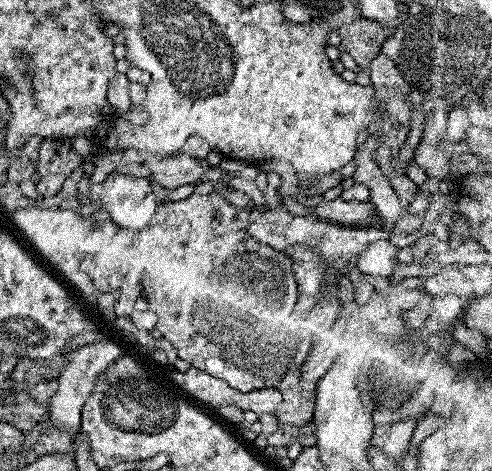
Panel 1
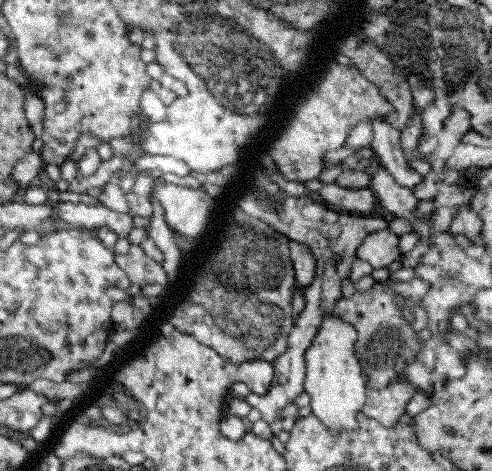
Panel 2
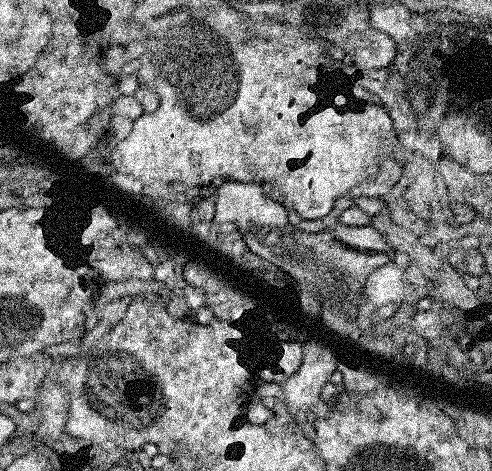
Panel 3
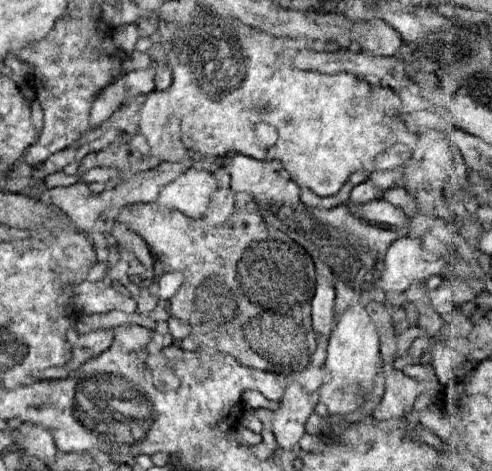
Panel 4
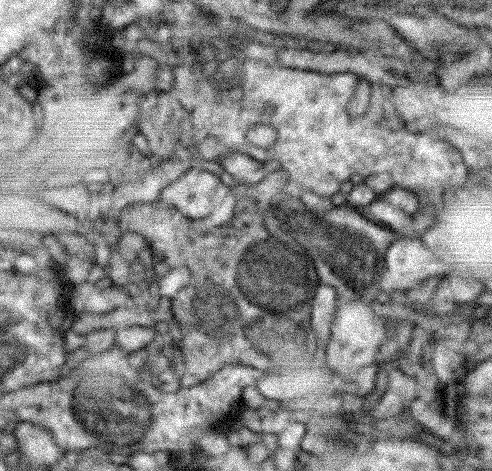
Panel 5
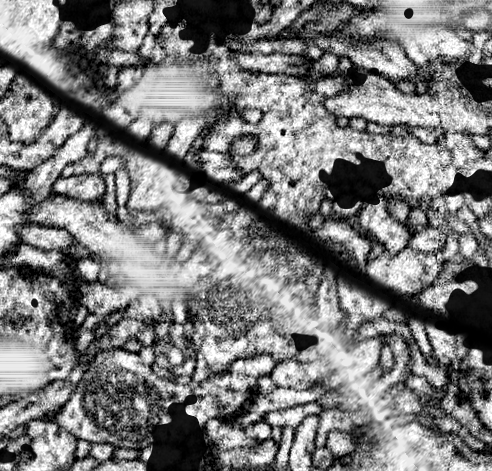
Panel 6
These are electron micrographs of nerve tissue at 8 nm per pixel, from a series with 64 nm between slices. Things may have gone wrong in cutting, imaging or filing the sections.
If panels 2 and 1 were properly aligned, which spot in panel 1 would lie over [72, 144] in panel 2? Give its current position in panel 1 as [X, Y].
[34, 148]

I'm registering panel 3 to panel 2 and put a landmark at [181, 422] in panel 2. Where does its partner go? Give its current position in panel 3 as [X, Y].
[198, 411]

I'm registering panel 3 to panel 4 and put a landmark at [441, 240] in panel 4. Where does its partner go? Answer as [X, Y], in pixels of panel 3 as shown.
[428, 265]

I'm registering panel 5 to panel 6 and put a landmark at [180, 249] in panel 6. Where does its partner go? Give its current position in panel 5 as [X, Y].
[165, 258]

